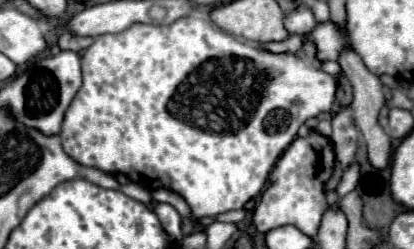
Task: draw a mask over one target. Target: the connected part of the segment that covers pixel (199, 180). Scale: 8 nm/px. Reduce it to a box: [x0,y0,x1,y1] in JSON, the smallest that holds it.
[61,16,339,218]

